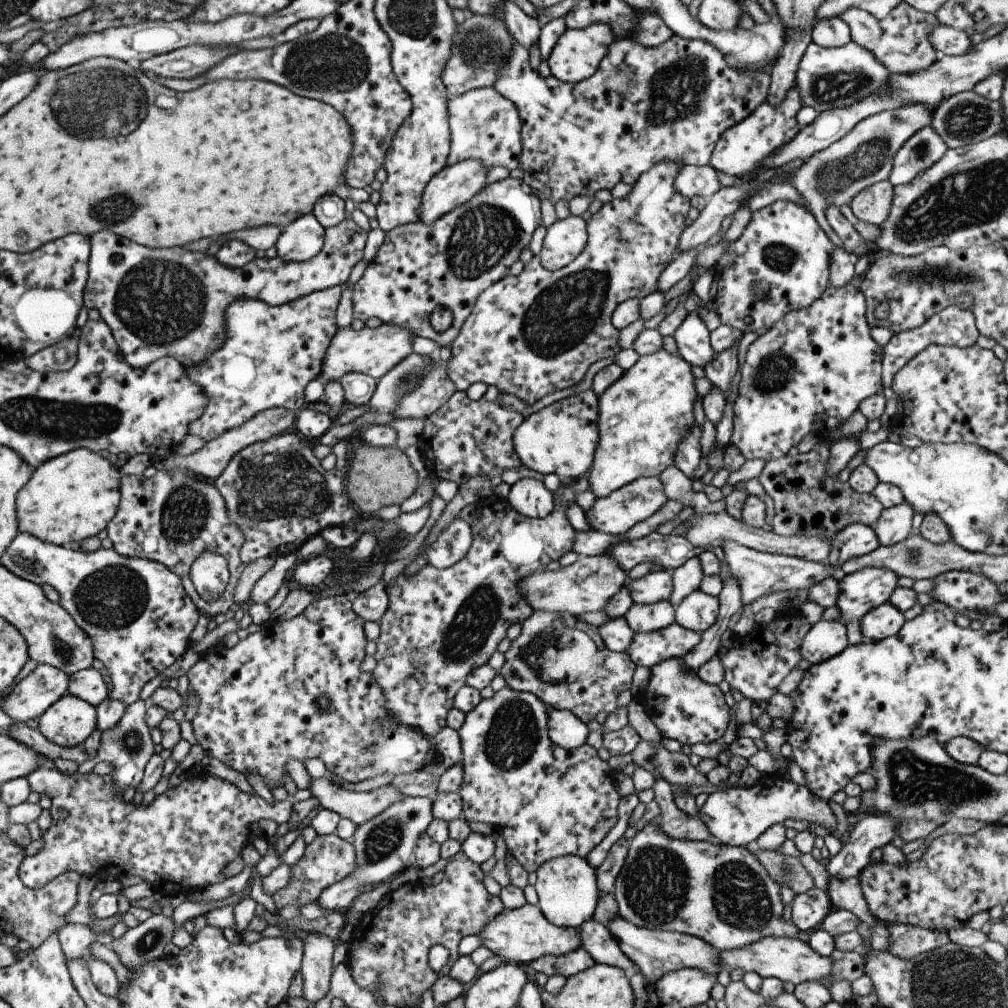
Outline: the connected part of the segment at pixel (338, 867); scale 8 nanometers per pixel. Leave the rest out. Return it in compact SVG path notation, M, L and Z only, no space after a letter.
M336 834L317 835L310 844L304 846L300 860L295 865L290 866L289 882L271 895L274 905L277 909L284 905L295 906L295 908L309 904L314 905L324 888L349 877L355 867L354 846L349 840L341 839Z

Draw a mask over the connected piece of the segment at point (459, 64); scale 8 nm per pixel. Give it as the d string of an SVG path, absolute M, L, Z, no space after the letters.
M467 13L463 23L456 24L453 35L452 51L445 63L441 80L449 98L461 96L471 89L491 87L496 77L496 70L505 65L507 55L513 44L512 37L505 25L496 17Z

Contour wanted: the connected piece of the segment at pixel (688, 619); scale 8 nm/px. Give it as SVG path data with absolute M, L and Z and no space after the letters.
M699 589L688 594L674 607L674 622L683 628L702 633L718 615L718 600Z

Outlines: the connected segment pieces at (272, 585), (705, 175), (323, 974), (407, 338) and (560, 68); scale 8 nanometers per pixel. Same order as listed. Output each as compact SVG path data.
M298 553L276 557L275 563L252 586L248 598L254 603L265 604L279 590L287 570L293 569L300 560Z
M681 165L674 178L676 191L685 198L702 196L705 200L721 187L714 168L707 165Z
M307 933L302 939L302 959L299 971L302 974L302 996L317 1002L328 990L333 968L331 956L335 942L320 933Z
M385 324L375 329L367 326L360 330L352 330L351 327L337 329L321 359L317 379L324 386L325 382L339 381L344 374L356 372L377 380L411 353L412 337L414 335L406 328Z
M601 21L582 29L565 29L557 39L551 54L546 58L551 76L564 83L576 83L588 79L599 67L600 60L607 54L608 46L613 42L612 28Z

